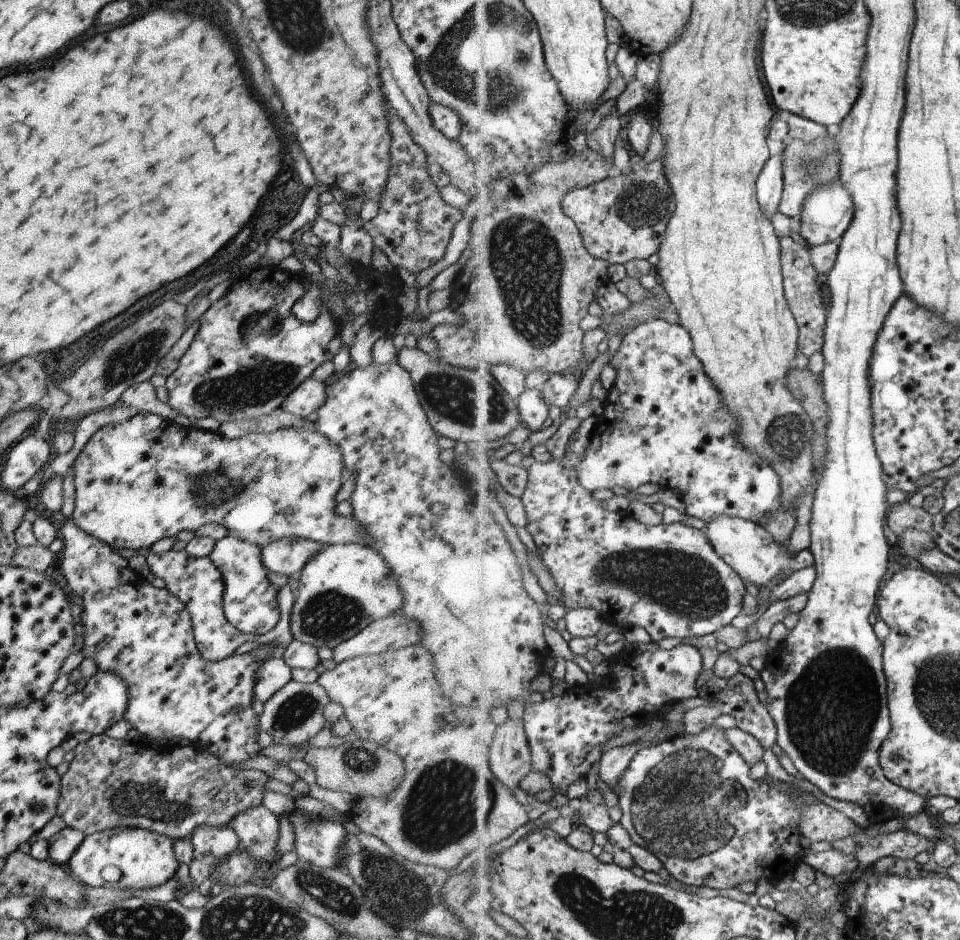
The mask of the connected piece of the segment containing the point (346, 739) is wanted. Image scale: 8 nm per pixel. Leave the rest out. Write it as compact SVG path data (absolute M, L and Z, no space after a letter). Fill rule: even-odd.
M353 731L341 737L341 744L333 747L313 747L307 749L304 761L314 770L316 784L327 790L347 792L355 798L384 797L398 785L404 773L402 760L371 741L361 740Z

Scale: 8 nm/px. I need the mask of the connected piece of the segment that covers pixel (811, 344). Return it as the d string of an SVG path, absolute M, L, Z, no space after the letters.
M781 237L782 244L782 271L784 276L784 289L792 313L796 317L800 328L799 347L809 359L824 347L824 336L829 308L825 308L825 300L821 294L821 280L817 269L813 266L810 255L810 246L801 246L791 237Z

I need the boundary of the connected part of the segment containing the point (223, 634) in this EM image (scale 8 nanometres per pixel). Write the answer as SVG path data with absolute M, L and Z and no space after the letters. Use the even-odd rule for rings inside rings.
M170 549L157 554L149 552L145 559L154 576L161 578L164 587L186 606L190 614L196 649L203 660L215 662L227 658L233 655L235 648L245 641L254 642L255 645L275 642L280 647L281 644L289 643L292 639L289 614L293 608L294 597L287 583L276 592L278 609L280 610L277 624L264 635L245 634L231 626L224 617L222 611L222 592L224 589L222 574L208 556L195 558L189 556L183 549L179 551Z

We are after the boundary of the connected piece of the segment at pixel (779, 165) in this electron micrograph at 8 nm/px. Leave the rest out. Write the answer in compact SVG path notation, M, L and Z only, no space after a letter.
M784 152L771 157L758 180L758 201L767 219L780 210L784 191Z

